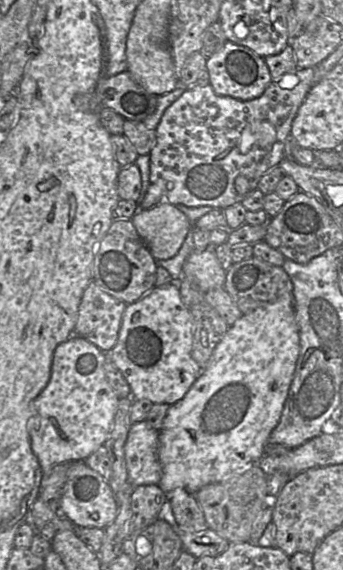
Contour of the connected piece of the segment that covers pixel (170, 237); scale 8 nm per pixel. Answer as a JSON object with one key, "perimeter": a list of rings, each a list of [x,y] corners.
{"perimeter":[[[168,203],[139,209],[131,221],[157,261],[174,257],[193,227],[182,211]]]}

